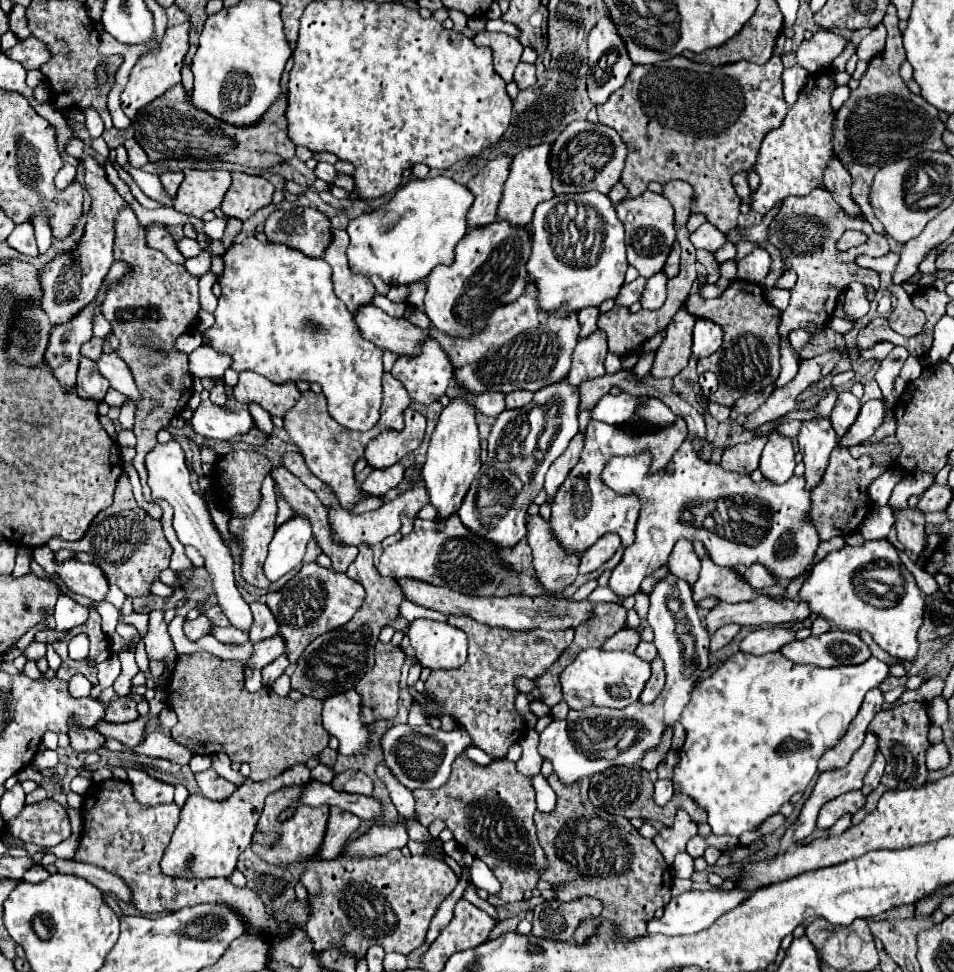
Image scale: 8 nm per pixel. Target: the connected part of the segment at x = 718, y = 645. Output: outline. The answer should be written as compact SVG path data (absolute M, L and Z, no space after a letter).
M727 624L727 626L719 628L719 630L715 630L715 632L711 634L711 644L709 644L709 650L711 650L711 652L721 650L725 644L729 644L729 642L735 638L735 634L737 634L739 630L741 630L741 628L739 628L737 624Z

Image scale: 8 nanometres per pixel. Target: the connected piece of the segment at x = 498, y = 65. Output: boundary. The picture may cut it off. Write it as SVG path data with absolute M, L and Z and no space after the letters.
M481 32L473 38L477 46L487 46L493 50L493 66L497 74L509 84L513 82L513 70L521 60L523 46L517 38L501 34L501 32Z

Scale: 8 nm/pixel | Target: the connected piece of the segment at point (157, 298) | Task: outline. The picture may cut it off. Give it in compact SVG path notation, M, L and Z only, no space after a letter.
M125 206L121 214L117 214L115 231L114 261L127 262L132 271L117 282L117 286L109 286L109 294L103 300L103 316L111 322L113 334L121 342L117 354L129 366L141 394L141 404L137 404L135 410L137 454L131 464L141 478L143 496L147 500L153 500L147 486L145 454L157 444L157 430L165 428L169 420L175 418L191 398L187 354L177 352L173 344L181 334L197 326L199 280L191 276L181 264L173 264L163 252L147 246L145 230L139 226L137 217L129 206Z

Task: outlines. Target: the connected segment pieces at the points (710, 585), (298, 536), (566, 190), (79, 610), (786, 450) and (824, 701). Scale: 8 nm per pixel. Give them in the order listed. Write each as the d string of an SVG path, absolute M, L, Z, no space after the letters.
M709 558L701 560L699 580L693 584L693 600L699 604L705 598L717 598L721 602L745 602L759 594L731 568L717 566Z
M295 516L291 518L291 522L279 526L269 544L269 554L263 566L265 578L269 578L269 582L277 582L283 574L297 568L303 560L309 540L311 524L303 516Z
M571 122L551 144L549 154L549 168L553 170L553 192L555 194L573 194L573 192L587 192L599 190L607 194L613 184L619 182L623 164L627 156L627 146L619 138L619 134L603 124Z
M59 596L57 606L55 606L55 620L57 620L57 632L71 630L75 626L85 624L89 618L89 610L81 604L77 604L73 598Z
M773 430L767 436L767 444L765 444L761 460L759 460L759 470L761 470L763 478L773 484L787 482L793 476L793 468L795 468L793 456L795 456L795 452L793 452L791 438Z
M735 652L695 686L681 714L687 738L679 752L673 784L707 810L713 834L739 838L743 832L755 830L763 820L777 814L793 794L809 786L817 772L817 760L843 738L865 694L887 676L889 666L873 656L859 666L815 668L811 664L793 664L781 652L763 656Z

